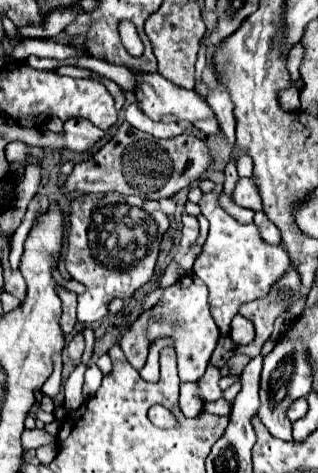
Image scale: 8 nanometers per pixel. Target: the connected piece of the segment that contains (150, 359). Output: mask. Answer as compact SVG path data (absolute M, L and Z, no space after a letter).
M171 338L157 339L150 347L144 368L139 372L140 376L147 381L157 382L160 377L159 353L163 347L174 346L174 341Z

